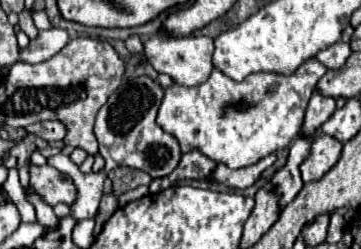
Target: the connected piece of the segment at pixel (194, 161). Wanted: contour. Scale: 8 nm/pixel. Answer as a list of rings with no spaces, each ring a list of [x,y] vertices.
[[[190,150],[182,156],[178,168],[170,174],[150,182],[150,192],[160,192],[164,188],[170,188],[178,180],[202,180],[210,176],[210,172],[216,168],[216,162],[204,156],[200,150]]]

